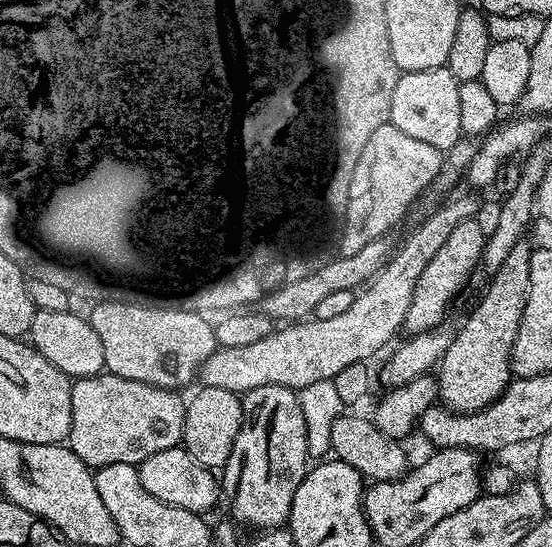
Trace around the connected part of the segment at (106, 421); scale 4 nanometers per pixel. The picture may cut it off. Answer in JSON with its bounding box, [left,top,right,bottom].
[67,374,186,470]

